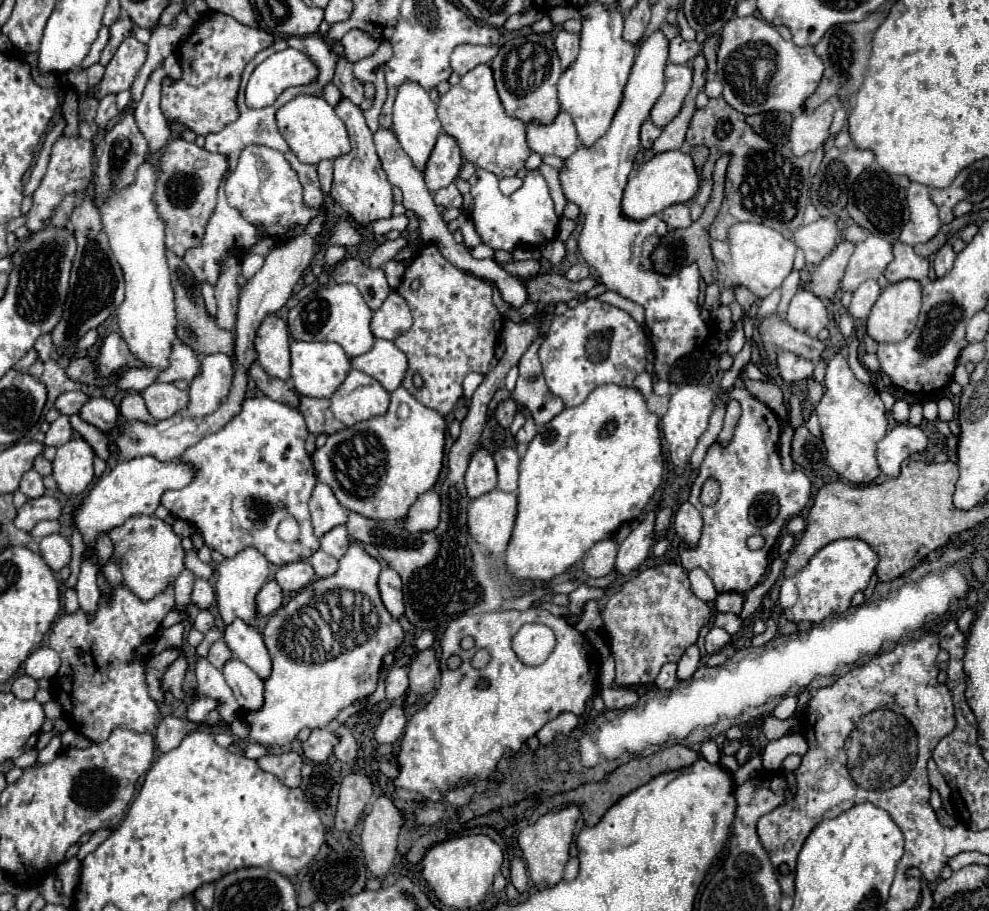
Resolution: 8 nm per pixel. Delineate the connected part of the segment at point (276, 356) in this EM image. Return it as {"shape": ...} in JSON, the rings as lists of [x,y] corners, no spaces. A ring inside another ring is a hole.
{"shape":[[[268,316],[258,328],[256,352],[258,364],[266,370],[268,376],[288,380],[290,378],[290,340],[284,320]]]}

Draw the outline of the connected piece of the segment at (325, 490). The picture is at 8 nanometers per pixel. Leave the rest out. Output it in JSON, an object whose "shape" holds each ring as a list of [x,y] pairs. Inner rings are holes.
{"shape":[[[318,484],[310,498],[310,514],[316,538],[322,538],[334,526],[340,526],[348,520],[348,510],[340,506],[334,492],[326,484]]]}

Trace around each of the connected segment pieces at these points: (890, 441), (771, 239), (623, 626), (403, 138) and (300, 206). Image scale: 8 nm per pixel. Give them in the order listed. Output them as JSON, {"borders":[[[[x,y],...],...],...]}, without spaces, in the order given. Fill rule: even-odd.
{"borders":[[[[910,422],[896,424],[878,444],[876,444],[876,458],[880,472],[886,476],[898,476],[900,464],[914,452],[926,450],[926,434],[912,426]]],[[[756,222],[734,224],[728,230],[728,243],[726,241],[724,244],[728,246],[728,258],[715,258],[717,262],[728,261],[726,264],[720,264],[718,282],[722,286],[742,286],[748,288],[754,296],[766,298],[792,272],[796,244],[764,224]]],[[[670,562],[630,578],[610,596],[602,610],[602,620],[616,662],[614,682],[628,688],[652,684],[666,662],[678,662],[684,650],[696,642],[700,628],[708,624],[710,608],[694,596],[686,570]]],[[[404,82],[398,88],[396,102],[394,102],[394,114],[392,114],[392,130],[394,130],[400,146],[414,160],[414,166],[418,170],[424,170],[428,156],[436,144],[436,138],[442,132],[442,126],[436,116],[436,104],[430,100],[428,92],[418,82]]],[[[250,144],[242,150],[238,166],[226,178],[226,198],[230,206],[240,210],[240,214],[248,222],[252,222],[254,226],[258,224],[258,230],[264,236],[272,236],[280,244],[288,240],[286,234],[290,230],[296,234],[304,234],[308,222],[322,214],[322,208],[310,208],[304,202],[298,174],[278,150],[272,150],[268,146]]]]}

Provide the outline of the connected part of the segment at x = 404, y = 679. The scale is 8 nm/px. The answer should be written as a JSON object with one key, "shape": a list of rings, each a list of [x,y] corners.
{"shape":[[[390,668],[384,684],[386,684],[386,698],[388,700],[402,698],[408,690],[408,672],[406,672],[406,668]]]}

